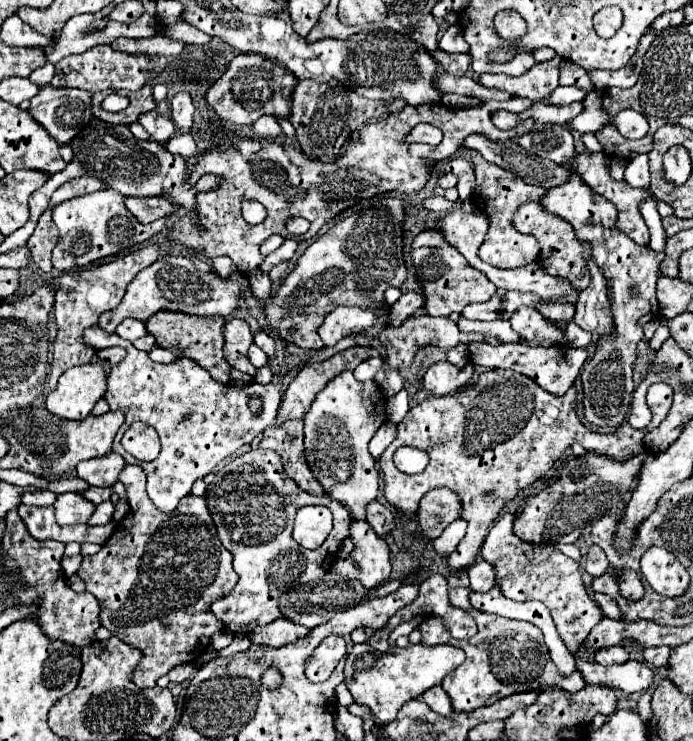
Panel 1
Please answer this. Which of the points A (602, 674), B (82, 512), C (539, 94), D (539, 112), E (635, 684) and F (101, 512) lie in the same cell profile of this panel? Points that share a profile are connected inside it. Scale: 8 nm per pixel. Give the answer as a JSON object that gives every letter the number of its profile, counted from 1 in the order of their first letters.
{"A":1,"B":2,"C":3,"D":4,"E":1,"F":5}

